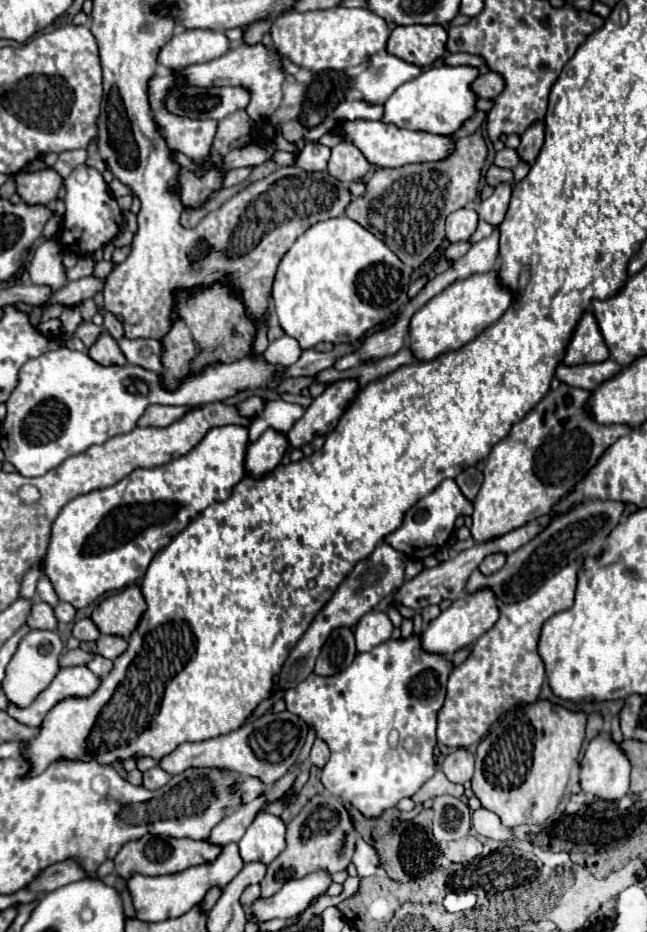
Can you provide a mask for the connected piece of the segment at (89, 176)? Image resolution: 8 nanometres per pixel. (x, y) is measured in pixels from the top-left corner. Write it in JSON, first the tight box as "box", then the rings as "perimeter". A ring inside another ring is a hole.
{"box":[60,165,122,255],"perimeter":[[[86,165],[76,167],[68,175],[64,185],[66,185],[66,195],[64,195],[66,213],[64,213],[60,243],[66,243],[66,247],[76,255],[90,255],[90,251],[94,253],[96,249],[104,247],[118,235],[122,227],[122,211],[116,199],[110,195],[108,183],[104,181],[102,173],[94,167],[86,167]],[[88,247],[92,249],[88,251]]]}

